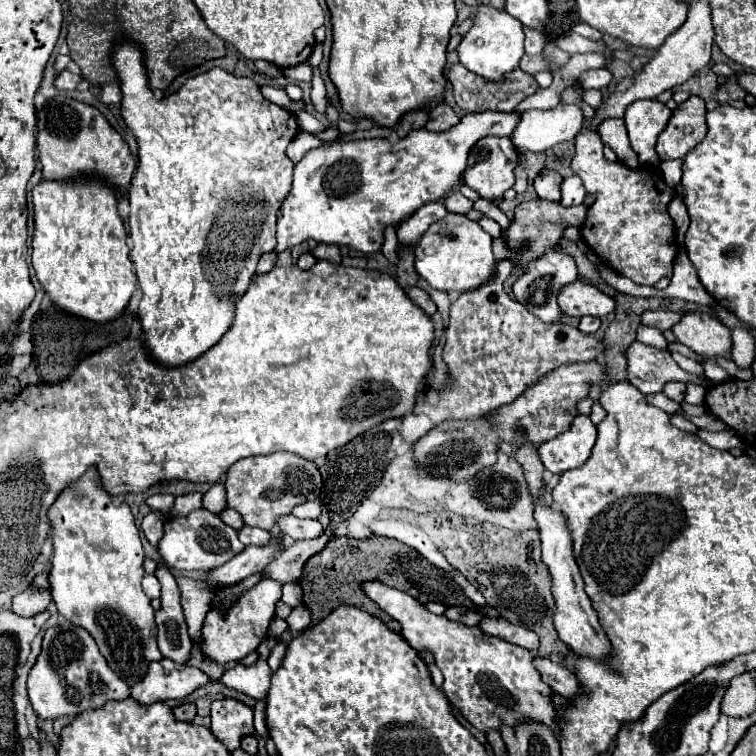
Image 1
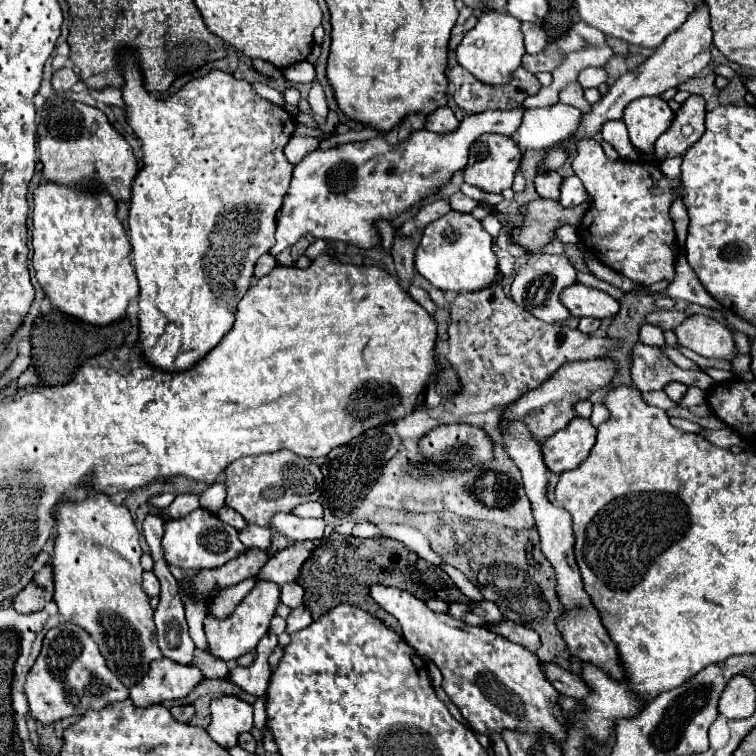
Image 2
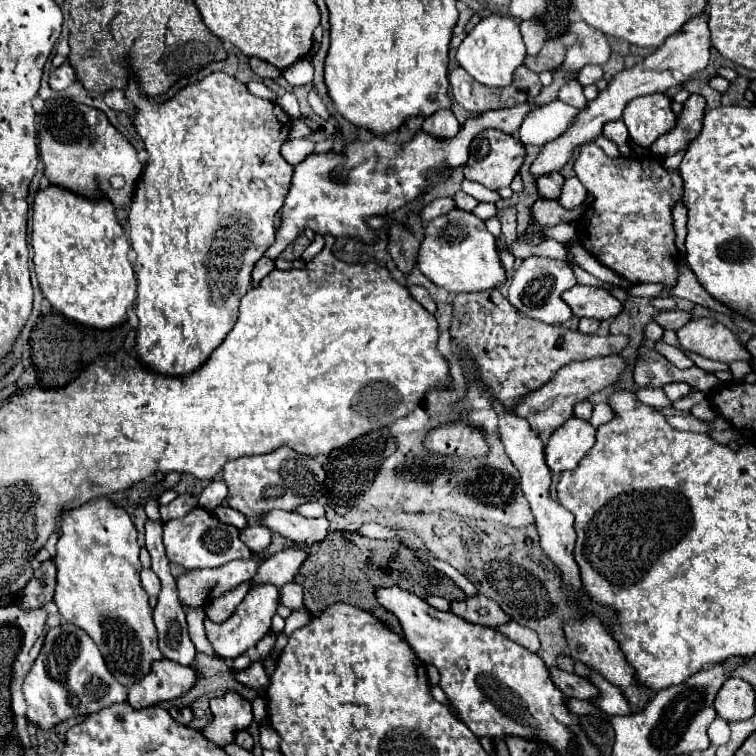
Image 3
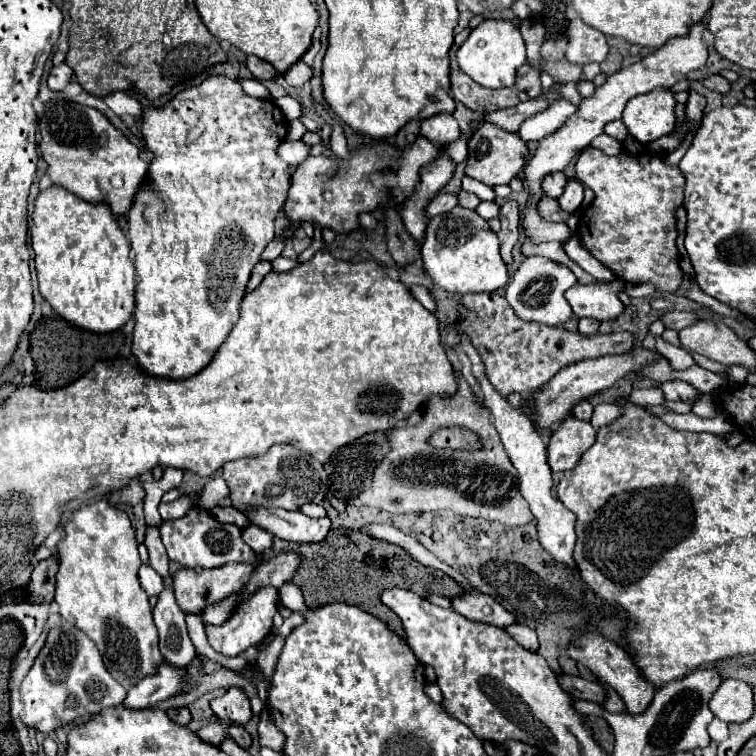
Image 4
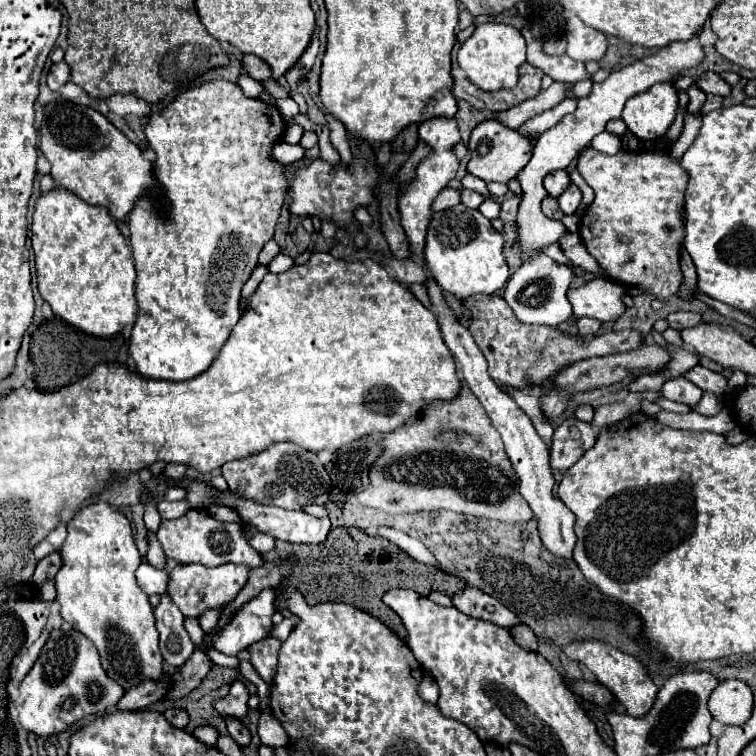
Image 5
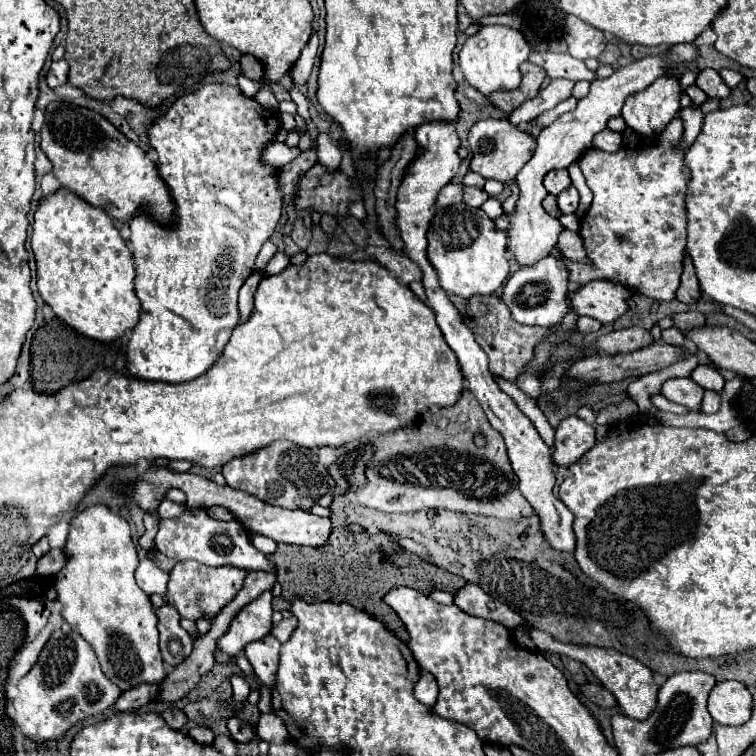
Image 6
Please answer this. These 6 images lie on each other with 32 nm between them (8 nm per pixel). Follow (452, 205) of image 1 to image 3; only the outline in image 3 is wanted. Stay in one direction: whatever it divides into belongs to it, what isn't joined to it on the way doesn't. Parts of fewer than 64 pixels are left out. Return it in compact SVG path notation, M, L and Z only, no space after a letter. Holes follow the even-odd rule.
M460 190L460 192L456 192L452 198L454 198L454 206L456 206L456 208L460 208L460 210L466 210L466 212L472 212L472 210L474 210L474 206L478 204L478 200L474 200L472 196L464 194L462 190Z

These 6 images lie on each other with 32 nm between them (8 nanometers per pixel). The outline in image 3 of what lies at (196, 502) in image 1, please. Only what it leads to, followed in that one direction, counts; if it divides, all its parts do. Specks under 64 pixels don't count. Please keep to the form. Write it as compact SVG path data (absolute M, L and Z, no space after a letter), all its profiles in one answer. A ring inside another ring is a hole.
M180 494L174 502L170 502L168 506L160 508L160 516L162 520L172 520L172 518L182 518L186 516L190 510L194 510L198 506L198 498L192 494Z

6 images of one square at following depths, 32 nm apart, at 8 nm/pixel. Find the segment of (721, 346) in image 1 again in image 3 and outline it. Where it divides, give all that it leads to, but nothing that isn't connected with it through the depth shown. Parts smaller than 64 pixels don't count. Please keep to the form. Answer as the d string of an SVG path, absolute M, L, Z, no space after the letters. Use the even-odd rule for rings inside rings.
M692 318L684 328L676 330L678 342L682 348L692 350L704 358L734 362L734 360L752 360L750 352L740 346L738 338L720 322L712 318Z

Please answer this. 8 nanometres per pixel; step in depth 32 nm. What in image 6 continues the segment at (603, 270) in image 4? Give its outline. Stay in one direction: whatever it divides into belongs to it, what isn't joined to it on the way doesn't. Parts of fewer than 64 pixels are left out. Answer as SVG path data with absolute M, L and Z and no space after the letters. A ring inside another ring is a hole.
M564 230L560 240L558 240L558 248L560 252L572 260L572 262L580 262L580 264L592 264L592 260L588 258L586 250L584 250L584 244L582 244L582 238L580 234L576 232L570 232L570 230Z

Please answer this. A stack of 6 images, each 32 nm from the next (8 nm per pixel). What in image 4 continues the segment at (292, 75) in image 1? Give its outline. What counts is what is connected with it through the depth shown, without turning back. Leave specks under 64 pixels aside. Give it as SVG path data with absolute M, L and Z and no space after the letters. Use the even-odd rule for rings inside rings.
M299 60L284 73L284 78L290 86L299 87L309 82L312 74L312 68L302 60Z

